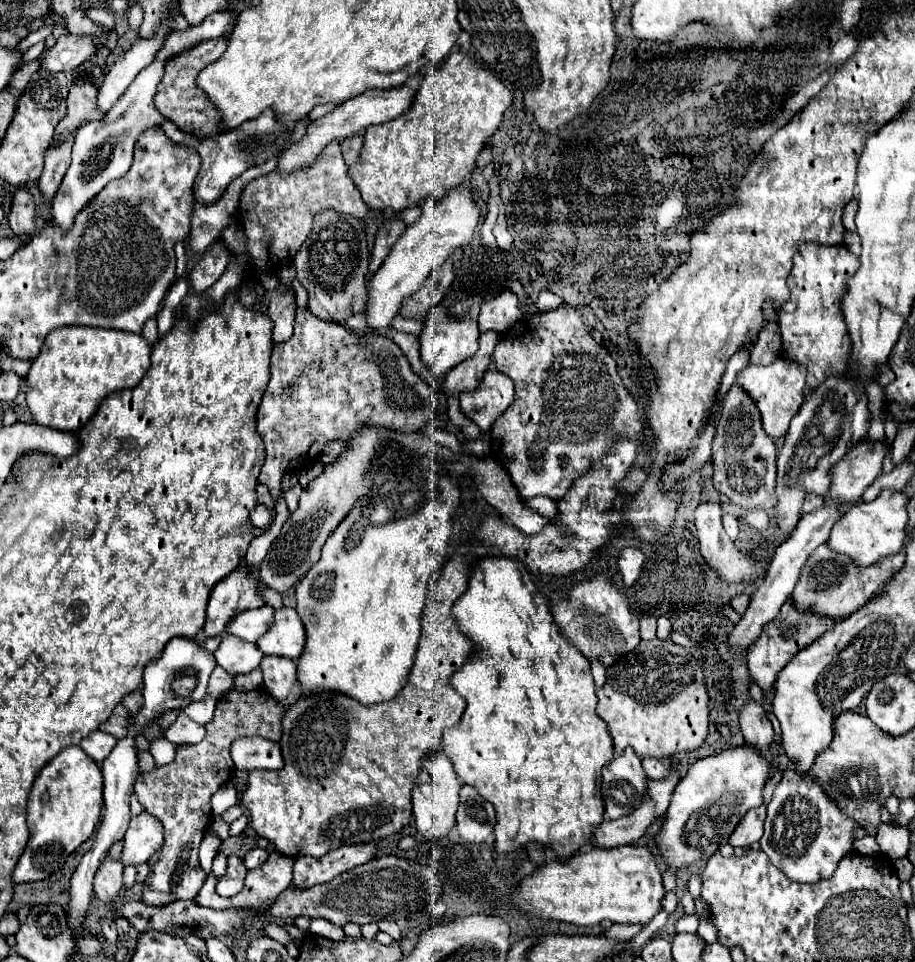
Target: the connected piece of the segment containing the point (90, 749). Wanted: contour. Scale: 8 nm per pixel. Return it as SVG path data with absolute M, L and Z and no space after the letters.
M92 731L92 735L84 737L80 743L80 747L86 751L86 755L92 757L98 765L110 755L114 745L116 745L116 739L104 731Z

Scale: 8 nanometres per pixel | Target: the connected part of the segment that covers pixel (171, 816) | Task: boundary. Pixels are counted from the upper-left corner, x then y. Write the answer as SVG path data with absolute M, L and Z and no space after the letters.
M228 691L216 703L214 719L206 723L206 737L202 743L180 743L176 757L168 765L156 765L146 773L138 773L134 791L142 807L156 815L164 825L164 847L148 861L150 875L144 881L142 901L148 905L168 905L176 899L194 899L202 887L206 873L198 863L198 847L210 825L210 797L232 779L232 757L230 745L242 735L260 735L270 741L280 739L284 705L280 705L268 691Z

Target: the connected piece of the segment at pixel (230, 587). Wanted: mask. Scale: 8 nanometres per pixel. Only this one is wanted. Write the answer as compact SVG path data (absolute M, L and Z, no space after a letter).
M246 565L236 567L230 575L220 579L216 587L212 587L208 609L206 609L206 623L204 635L224 635L228 621L244 609L258 609L264 605L264 599L258 595L260 579L256 571L248 569Z

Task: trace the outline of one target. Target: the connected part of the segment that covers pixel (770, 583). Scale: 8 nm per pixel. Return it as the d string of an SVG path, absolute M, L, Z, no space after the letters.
M822 507L820 511L812 511L812 513L804 513L800 517L800 523L794 527L794 531L790 533L790 537L776 549L776 555L772 559L772 563L768 565L768 571L762 579L762 583L756 585L756 589L752 591L750 595L750 605L742 617L742 621L734 627L734 631L730 633L730 643L732 643L732 649L736 653L742 653L746 651L754 641L756 637L762 633L762 627L774 619L780 611L780 607L790 599L790 593L792 593L792 587L796 585L796 579L800 577L800 569L804 567L806 559L810 557L810 553L828 541L828 535L832 531L832 525L840 519L840 511L836 507Z

